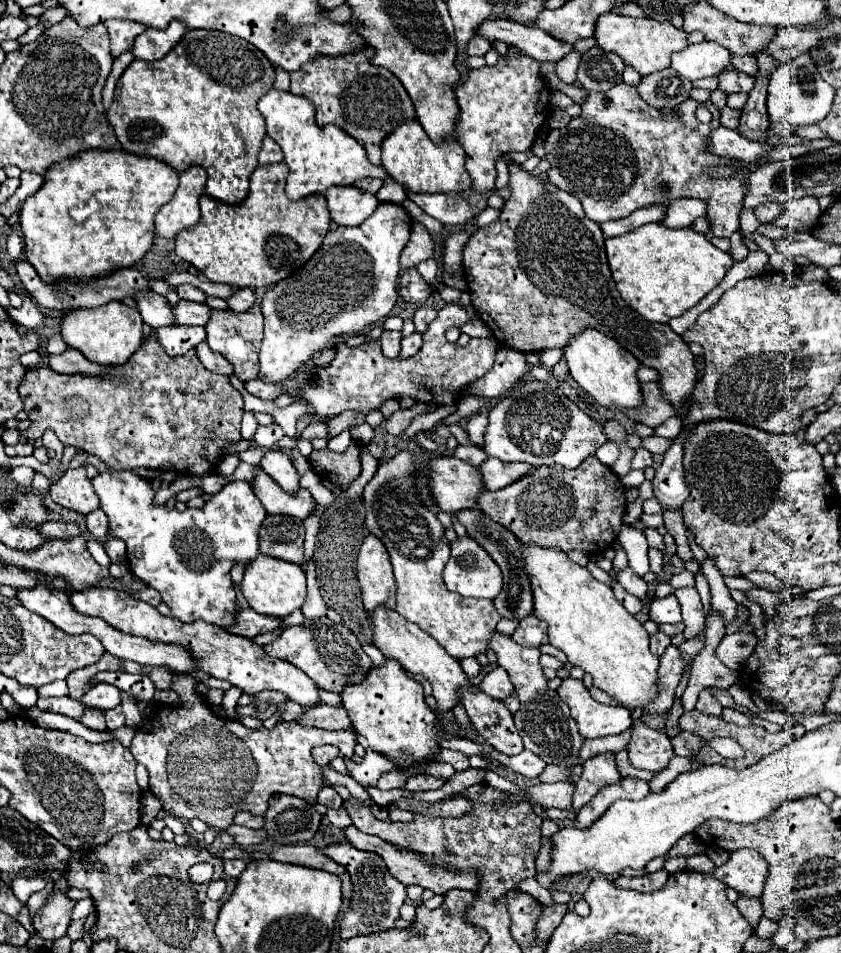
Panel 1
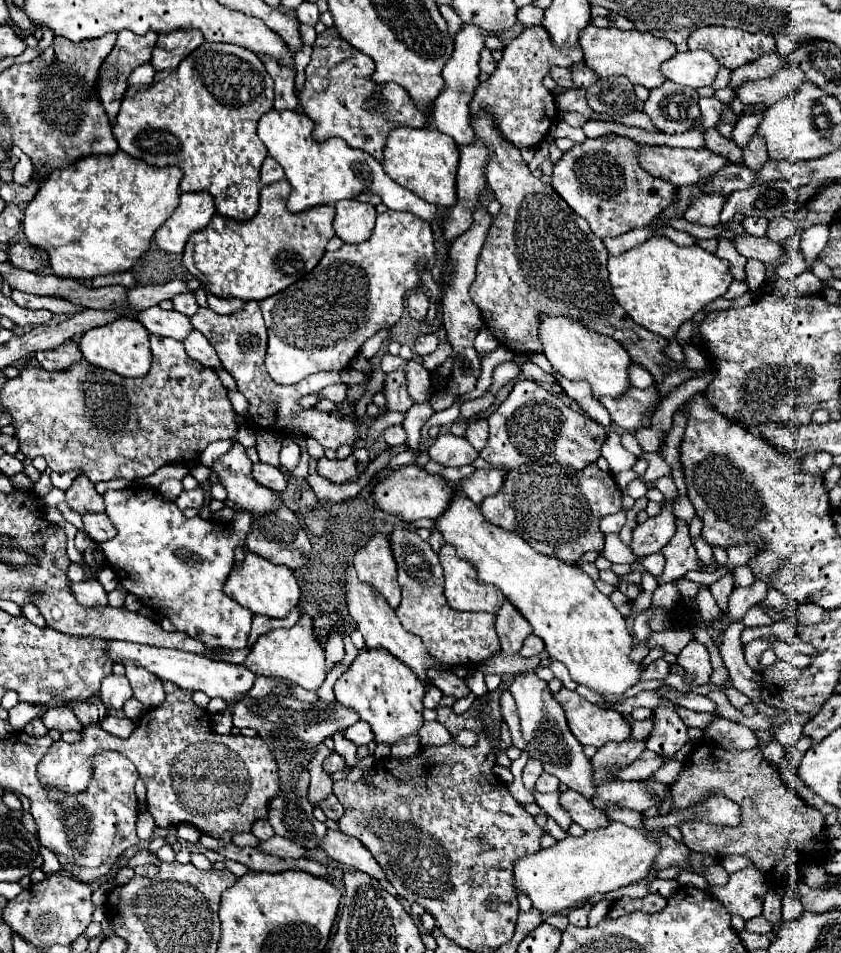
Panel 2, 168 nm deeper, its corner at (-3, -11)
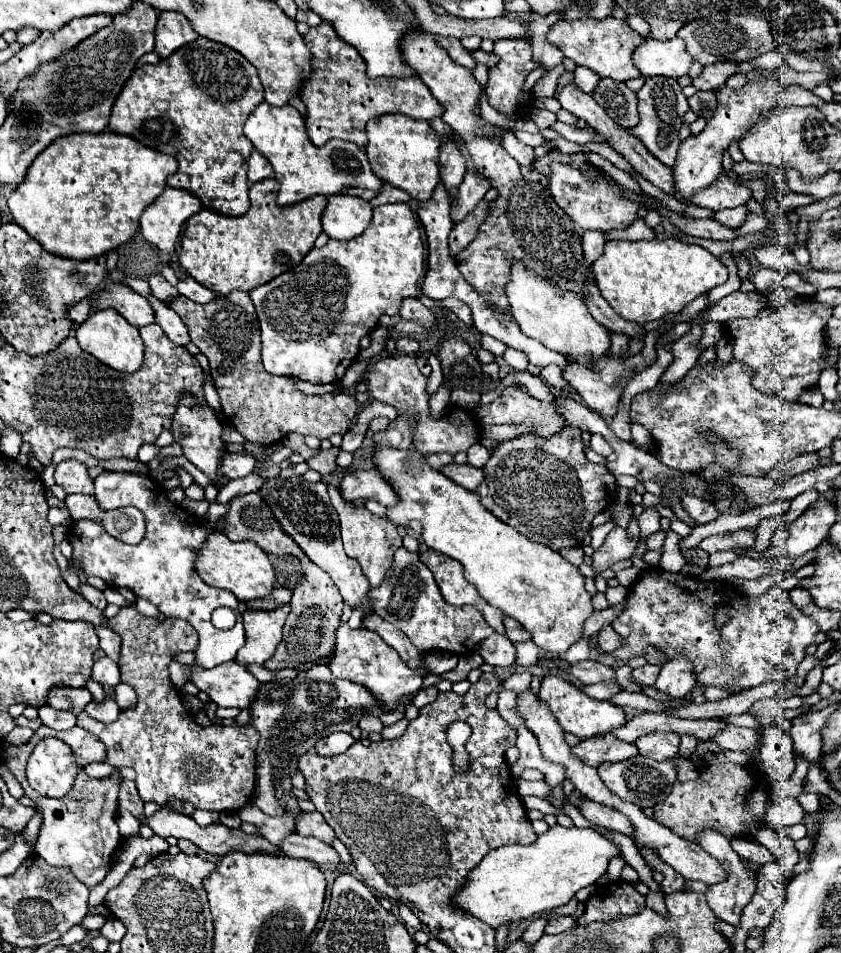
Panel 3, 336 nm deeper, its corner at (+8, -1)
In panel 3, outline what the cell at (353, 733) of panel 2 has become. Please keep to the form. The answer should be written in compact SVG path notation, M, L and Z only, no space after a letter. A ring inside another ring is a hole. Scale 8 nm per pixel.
M364 715L364 717L360 719L358 727L360 727L360 731L366 731L366 733L380 733L384 725L382 725L382 721L380 721L378 717L374 717L374 715Z

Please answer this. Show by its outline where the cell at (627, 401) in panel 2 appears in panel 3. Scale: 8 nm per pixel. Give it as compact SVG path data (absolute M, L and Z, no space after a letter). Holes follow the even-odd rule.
M652 330L646 334L644 337L644 348L638 355L630 355L628 359L624 361L616 361L612 357L604 357L600 361L594 361L590 367L584 367L580 363L570 363L568 369L564 371L564 379L580 393L580 397L584 399L584 403L596 411L598 415L602 417L614 417L616 415L616 409L618 409L618 401L622 399L622 393L624 393L624 387L630 383L630 379L650 367L658 355L656 353L656 340L659 337L659 332L657 330Z

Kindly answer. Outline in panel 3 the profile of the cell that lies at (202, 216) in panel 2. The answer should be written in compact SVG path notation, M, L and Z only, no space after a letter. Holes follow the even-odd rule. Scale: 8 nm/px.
M166 187L164 193L142 213L142 235L148 243L166 253L172 253L182 231L182 223L200 209L202 203L192 193Z

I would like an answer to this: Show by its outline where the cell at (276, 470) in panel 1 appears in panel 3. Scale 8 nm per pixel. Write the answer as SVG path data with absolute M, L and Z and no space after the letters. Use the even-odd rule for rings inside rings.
M226 453L222 459L222 467L220 473L226 475L228 479L238 479L238 477L246 477L248 473L252 473L256 467L256 459L248 453Z

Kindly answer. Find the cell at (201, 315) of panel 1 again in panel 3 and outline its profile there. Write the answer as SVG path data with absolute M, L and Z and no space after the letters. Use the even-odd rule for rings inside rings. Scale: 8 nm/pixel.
M108 281L106 287L102 289L102 293L98 293L96 307L98 309L112 307L122 317L126 317L128 323L132 323L136 327L154 323L154 313L152 313L152 307L150 307L148 299L144 299L142 295L138 295L130 287L118 285L114 281Z

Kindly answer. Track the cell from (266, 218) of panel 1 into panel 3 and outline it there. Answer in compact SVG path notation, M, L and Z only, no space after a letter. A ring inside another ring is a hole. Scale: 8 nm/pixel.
M264 179L250 187L250 209L240 217L226 217L212 209L194 213L186 221L176 247L178 261L188 275L216 295L228 295L234 289L250 291L298 265L322 233L320 215L326 197L316 195L292 207L280 207L276 195L278 181Z

